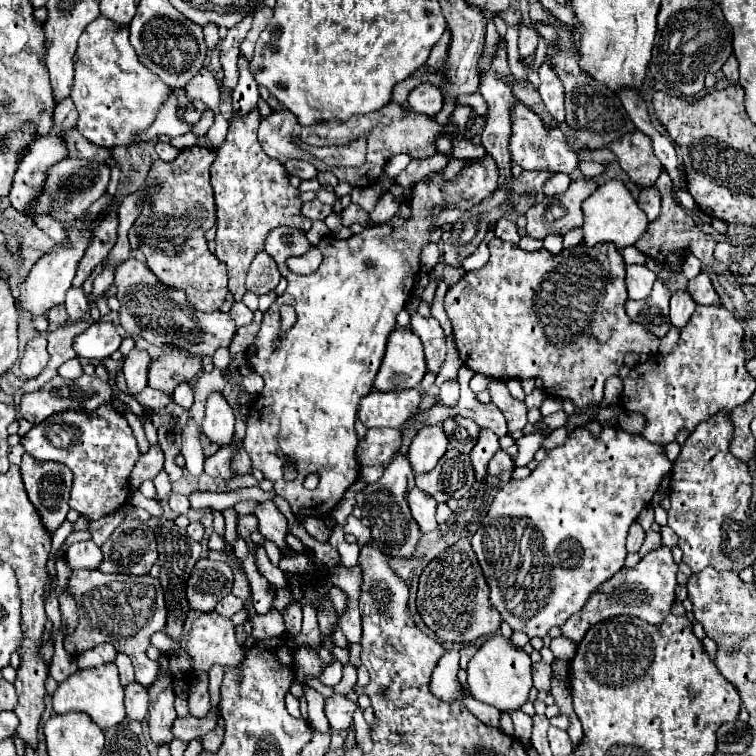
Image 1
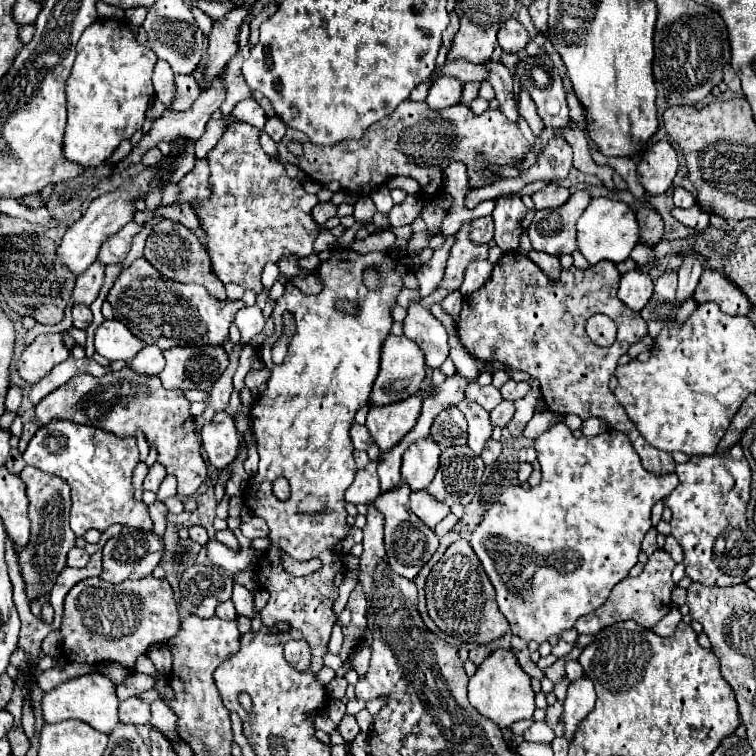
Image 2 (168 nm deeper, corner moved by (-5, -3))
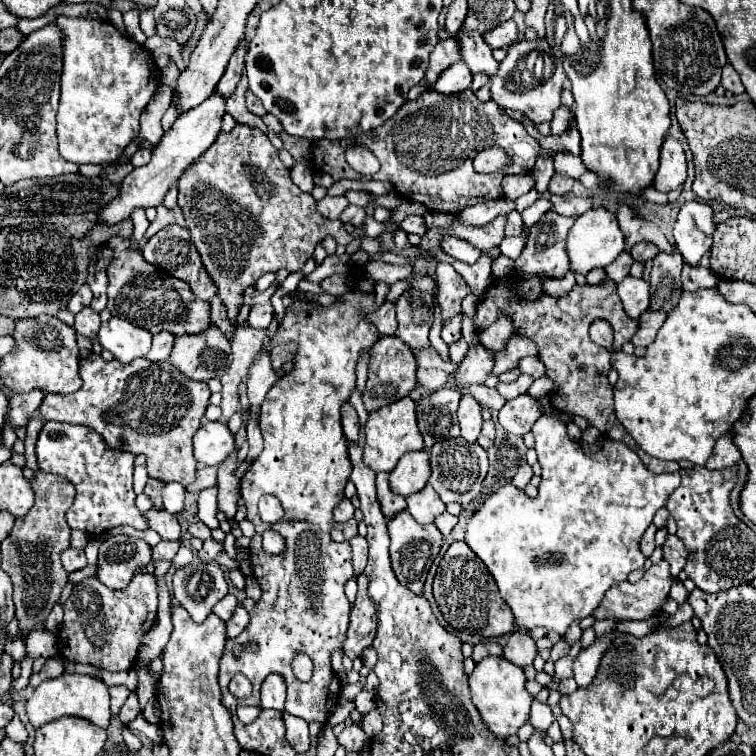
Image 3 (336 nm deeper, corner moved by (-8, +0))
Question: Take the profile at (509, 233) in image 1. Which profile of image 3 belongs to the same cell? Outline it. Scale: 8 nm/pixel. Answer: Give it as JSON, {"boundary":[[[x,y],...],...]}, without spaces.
{"boundary":[[[514,210],[508,214],[508,222],[506,222],[506,236],[518,236],[522,232],[522,218],[520,214]]]}

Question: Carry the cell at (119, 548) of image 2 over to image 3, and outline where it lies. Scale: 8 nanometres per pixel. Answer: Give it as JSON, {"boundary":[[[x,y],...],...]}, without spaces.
{"boundary":[[[124,534],[110,536],[98,550],[96,578],[110,590],[122,590],[130,584],[138,566],[146,566],[152,558],[152,548],[144,540]]]}

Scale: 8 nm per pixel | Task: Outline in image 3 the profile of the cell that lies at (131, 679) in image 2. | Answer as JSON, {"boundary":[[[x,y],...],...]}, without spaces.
{"boundary":[[[110,686],[108,688],[110,690],[110,708],[112,708],[112,716],[118,716],[118,712],[120,712],[120,706],[124,704],[124,700],[126,700],[126,696],[130,694],[130,690],[126,688],[126,686]]]}

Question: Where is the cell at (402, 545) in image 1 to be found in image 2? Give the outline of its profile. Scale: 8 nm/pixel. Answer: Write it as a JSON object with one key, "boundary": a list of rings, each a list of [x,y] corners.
{"boundary":[[[401,481],[399,489],[389,489],[387,493],[381,493],[373,501],[375,509],[379,509],[385,517],[385,549],[387,549],[389,565],[397,575],[401,575],[405,579],[413,579],[439,547],[437,535],[417,515],[411,513],[409,495],[411,495],[409,485],[405,481]]]}

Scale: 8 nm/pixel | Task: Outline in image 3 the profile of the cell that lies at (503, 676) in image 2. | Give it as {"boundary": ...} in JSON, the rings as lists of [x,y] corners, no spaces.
{"boundary":[[[488,656],[482,662],[476,664],[474,672],[468,676],[468,684],[470,684],[470,696],[472,702],[476,706],[476,710],[482,716],[482,722],[488,726],[488,730],[498,736],[498,738],[508,738],[512,734],[516,734],[520,730],[522,724],[528,722],[530,716],[530,704],[532,704],[532,696],[530,692],[524,688],[526,684],[526,676],[522,672],[522,668],[514,666],[512,662],[508,662],[506,658],[498,658],[498,656]]]}

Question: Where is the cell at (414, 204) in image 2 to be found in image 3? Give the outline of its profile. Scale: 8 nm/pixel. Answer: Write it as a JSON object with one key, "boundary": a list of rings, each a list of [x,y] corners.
{"boundary":[[[408,216],[408,218],[404,218],[402,222],[400,222],[400,228],[404,230],[404,232],[414,232],[414,234],[418,234],[418,236],[424,236],[426,234],[426,224],[424,224],[424,218],[422,216]]]}

